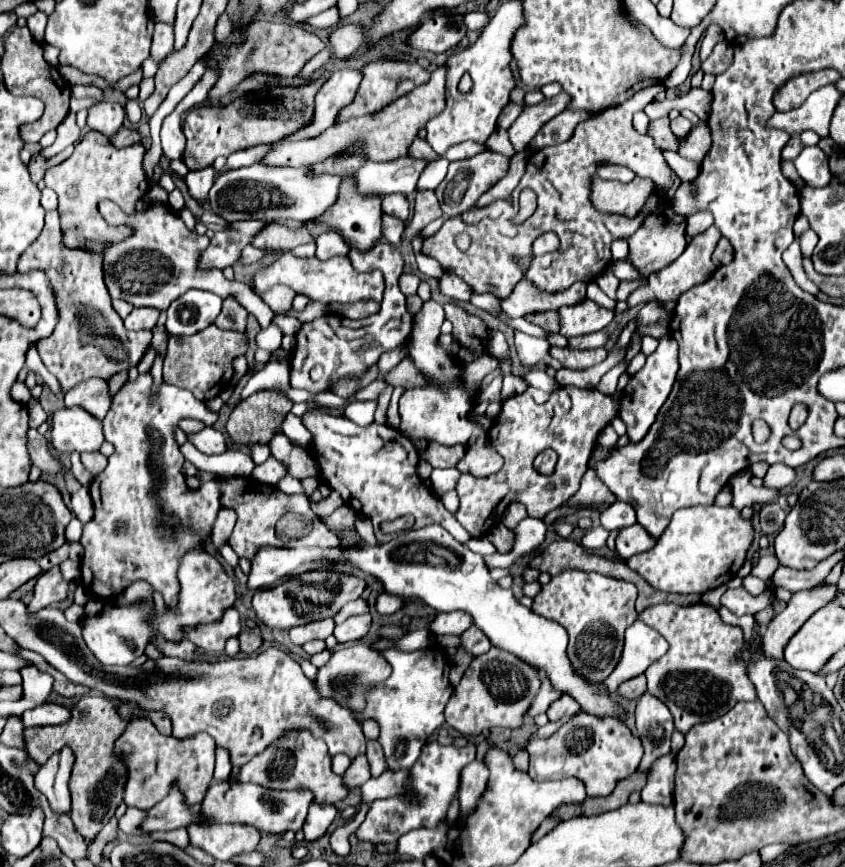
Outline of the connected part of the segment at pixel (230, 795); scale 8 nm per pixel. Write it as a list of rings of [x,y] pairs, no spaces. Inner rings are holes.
[[[226,779],[214,783],[204,801],[202,801],[202,817],[216,823],[242,823],[252,825],[256,829],[268,833],[286,833],[286,831],[300,831],[308,813],[310,803],[314,801],[312,791],[308,789],[292,789],[292,791],[276,791],[252,783],[238,783],[236,779]]]

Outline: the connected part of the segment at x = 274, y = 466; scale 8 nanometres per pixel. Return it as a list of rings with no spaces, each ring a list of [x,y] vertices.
[[[270,457],[266,463],[258,465],[252,473],[252,479],[256,479],[258,483],[268,483],[268,485],[276,485],[282,477],[286,475],[286,467],[276,461],[274,457]]]

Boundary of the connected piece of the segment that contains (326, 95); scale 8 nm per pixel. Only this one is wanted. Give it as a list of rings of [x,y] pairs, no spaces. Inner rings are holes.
[[[344,67],[332,73],[332,79],[316,95],[316,109],[314,109],[312,123],[298,129],[296,135],[288,139],[290,141],[310,139],[310,137],[320,135],[324,129],[332,127],[338,121],[340,107],[346,107],[346,103],[352,103],[360,81],[362,81],[362,75],[358,69]]]

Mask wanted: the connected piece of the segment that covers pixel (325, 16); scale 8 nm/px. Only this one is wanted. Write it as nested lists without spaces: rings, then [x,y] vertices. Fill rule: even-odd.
[[[330,7],[330,9],[314,15],[314,17],[308,17],[304,23],[310,27],[318,27],[318,29],[332,29],[338,25],[338,9]]]

